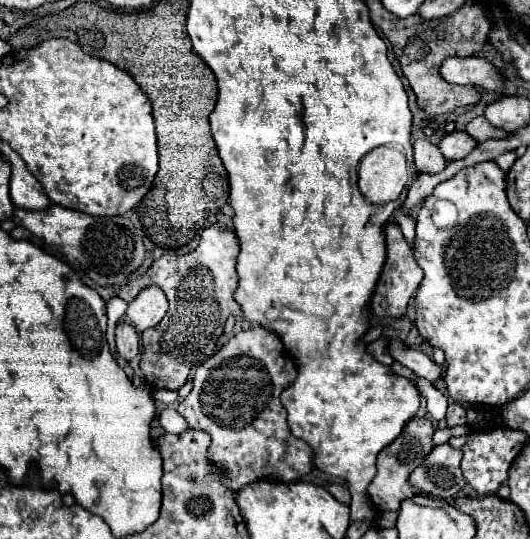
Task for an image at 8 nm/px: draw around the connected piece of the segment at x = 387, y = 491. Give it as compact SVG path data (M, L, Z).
M415 417L405 425L403 433L379 453L379 457L377 457L377 475L369 483L369 495L371 495L371 501L377 505L377 509L397 511L399 503L403 499L415 495L413 487L407 483L407 477L429 455L431 435L433 435L433 423L429 419L417 419Z

